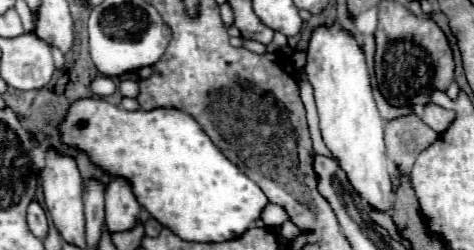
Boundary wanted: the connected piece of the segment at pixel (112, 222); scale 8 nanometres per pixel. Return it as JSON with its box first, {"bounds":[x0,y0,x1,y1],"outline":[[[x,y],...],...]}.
{"bounds":[105,178,141,232],"outline":[[[115,178],[111,180],[111,184],[105,190],[105,224],[109,232],[121,232],[121,230],[129,230],[129,226],[137,226],[137,218],[139,218],[139,210],[141,206],[137,204],[131,186],[123,180],[123,178]]]}

